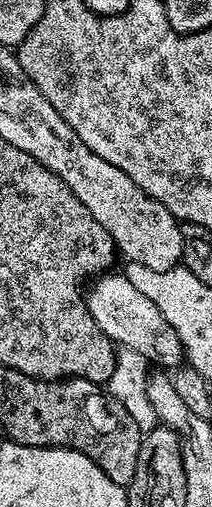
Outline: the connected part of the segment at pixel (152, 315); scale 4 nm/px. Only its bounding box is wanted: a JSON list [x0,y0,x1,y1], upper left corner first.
[84,271,187,371]

